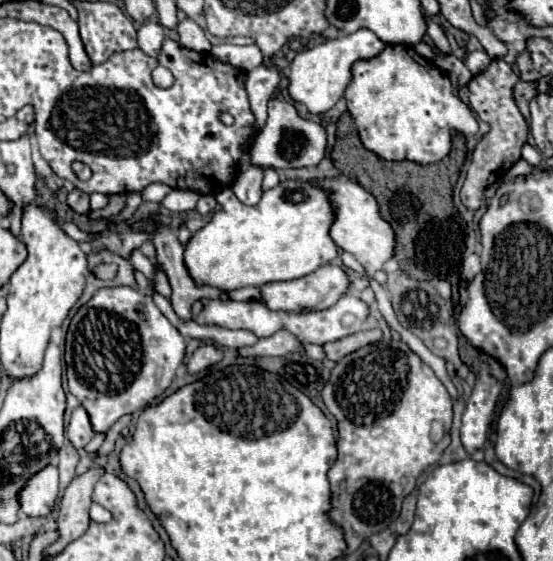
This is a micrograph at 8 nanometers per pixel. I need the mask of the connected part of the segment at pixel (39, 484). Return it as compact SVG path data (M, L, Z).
M46 466L38 474L34 474L20 494L22 512L34 518L50 516L58 500L58 484L60 482L56 466Z

